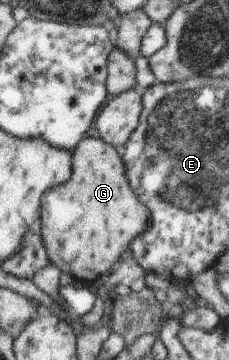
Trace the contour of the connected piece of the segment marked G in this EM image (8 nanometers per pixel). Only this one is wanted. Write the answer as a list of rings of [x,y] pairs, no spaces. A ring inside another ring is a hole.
[[[83,136],[73,152],[73,174],[71,178],[57,186],[49,187],[43,196],[43,214],[40,216],[38,231],[48,252],[50,264],[55,265],[61,272],[68,272],[73,278],[87,282],[103,276],[117,260],[128,250],[130,242],[141,234],[150,224],[152,218],[149,207],[141,204],[133,194],[120,150],[106,143],[101,137]]]

